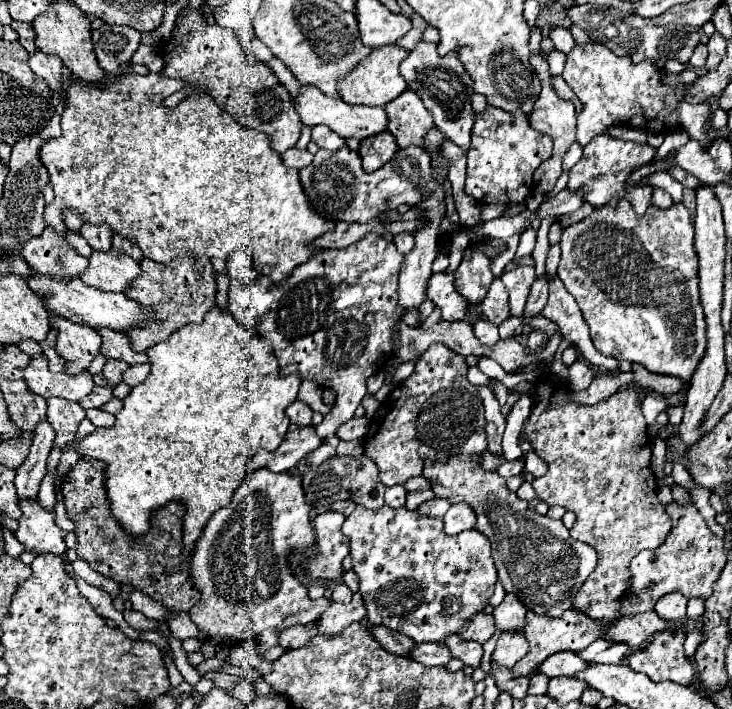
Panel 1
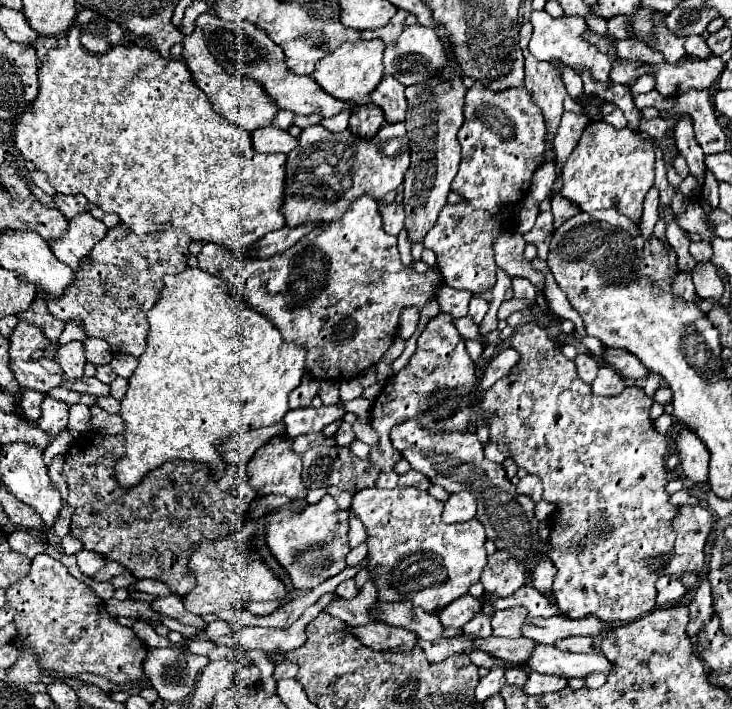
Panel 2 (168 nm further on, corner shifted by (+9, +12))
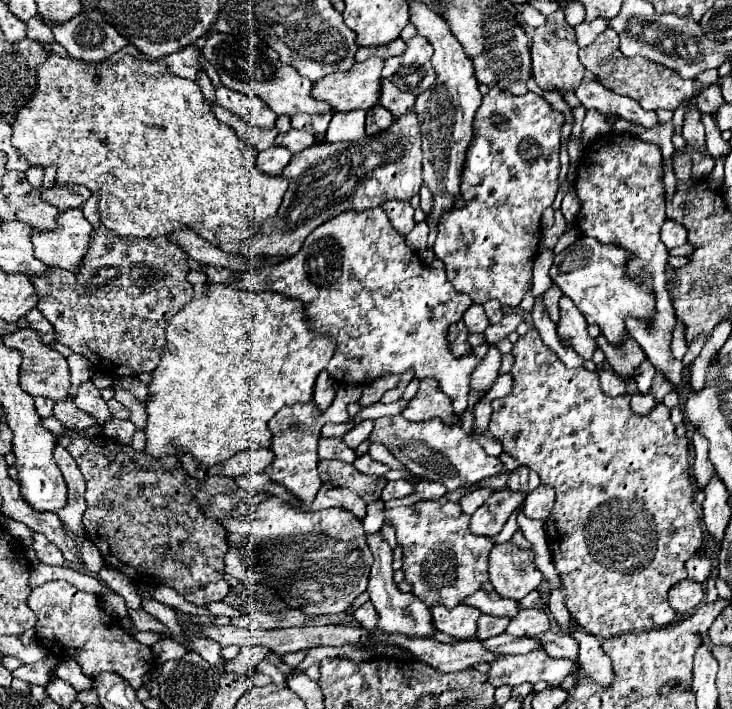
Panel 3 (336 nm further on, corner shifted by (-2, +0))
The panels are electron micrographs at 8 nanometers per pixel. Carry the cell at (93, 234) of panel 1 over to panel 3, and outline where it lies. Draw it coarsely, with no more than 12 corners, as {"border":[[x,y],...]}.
{"border":[[84,186],[42,188],[48,204],[60,212],[80,206],[92,196]]}

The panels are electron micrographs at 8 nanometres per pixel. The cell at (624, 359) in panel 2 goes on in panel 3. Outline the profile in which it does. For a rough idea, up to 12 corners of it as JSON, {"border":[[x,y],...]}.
{"border":[[598,336],[606,362],[618,376],[634,376],[646,360],[630,336],[624,348]]}

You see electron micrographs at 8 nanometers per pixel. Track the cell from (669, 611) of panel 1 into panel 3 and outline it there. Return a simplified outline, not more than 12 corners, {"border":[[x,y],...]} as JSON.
{"border":[[692,580],[674,584],[668,602],[678,614],[696,610],[704,600],[704,586]]}

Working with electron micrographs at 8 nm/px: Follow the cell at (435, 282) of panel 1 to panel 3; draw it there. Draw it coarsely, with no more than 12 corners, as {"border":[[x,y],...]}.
{"border":[[480,304],[464,312],[464,324],[470,332],[484,332],[488,318]]}

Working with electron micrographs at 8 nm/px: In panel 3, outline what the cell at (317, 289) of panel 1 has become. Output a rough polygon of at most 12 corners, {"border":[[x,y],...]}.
{"border":[[382,208],[342,212],[236,290],[300,300],[364,386],[414,368],[458,416],[480,358],[446,334],[472,300]]}

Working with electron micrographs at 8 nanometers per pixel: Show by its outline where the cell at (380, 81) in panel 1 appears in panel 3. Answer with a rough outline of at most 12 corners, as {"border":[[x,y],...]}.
{"border":[[382,58],[324,76],[312,96],[336,112],[370,110],[382,88]]}

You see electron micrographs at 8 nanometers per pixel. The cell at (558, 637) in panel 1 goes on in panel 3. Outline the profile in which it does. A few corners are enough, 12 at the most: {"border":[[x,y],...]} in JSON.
{"border":[[484,590],[468,598],[484,614],[516,618],[516,600]]}

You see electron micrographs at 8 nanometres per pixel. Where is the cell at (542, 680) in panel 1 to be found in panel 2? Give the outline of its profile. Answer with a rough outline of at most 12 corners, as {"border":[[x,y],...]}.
{"border":[[525,668],[507,670],[507,684],[523,686],[527,682]]}

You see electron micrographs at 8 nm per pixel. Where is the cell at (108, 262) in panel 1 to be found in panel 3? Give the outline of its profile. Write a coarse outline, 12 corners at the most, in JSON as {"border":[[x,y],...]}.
{"border":[[82,210],[60,214],[52,232],[34,230],[48,266],[80,272],[92,242]]}

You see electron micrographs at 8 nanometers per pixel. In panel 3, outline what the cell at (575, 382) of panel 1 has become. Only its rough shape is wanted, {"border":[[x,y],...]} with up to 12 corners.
{"border":[[598,370],[606,396],[626,394],[626,378],[612,370]]}

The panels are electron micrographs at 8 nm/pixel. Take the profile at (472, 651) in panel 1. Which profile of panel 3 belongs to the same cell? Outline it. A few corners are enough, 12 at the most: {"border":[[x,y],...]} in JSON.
{"border":[[366,534],[376,630],[434,638],[430,610],[392,582],[392,548]]}

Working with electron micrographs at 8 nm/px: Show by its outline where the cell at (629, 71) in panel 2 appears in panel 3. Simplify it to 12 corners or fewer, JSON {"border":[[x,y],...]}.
{"border":[[612,28],[580,48],[604,88],[644,110],[676,110],[694,80],[646,58],[628,58]]}

